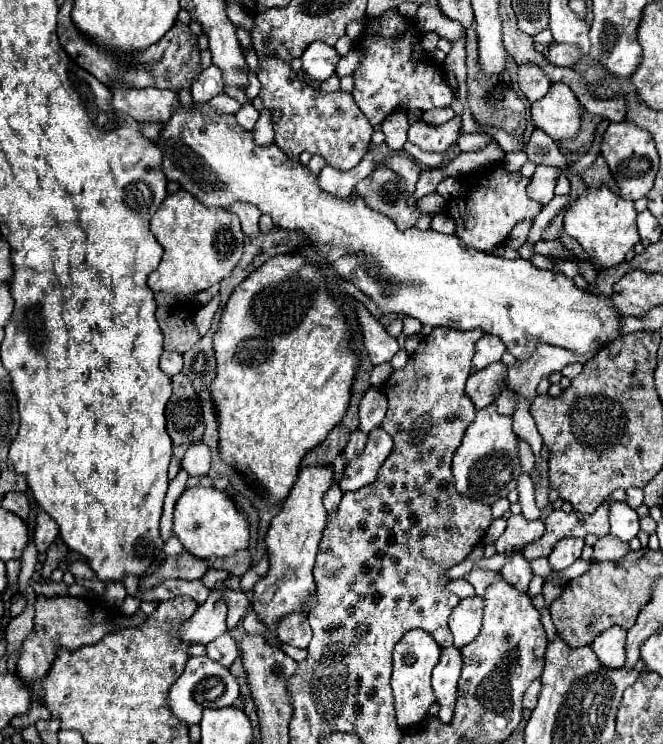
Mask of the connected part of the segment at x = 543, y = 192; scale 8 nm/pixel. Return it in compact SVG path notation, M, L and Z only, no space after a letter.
M537 166L535 174L531 176L531 182L529 182L529 190L527 190L529 196L541 204L547 204L553 198L553 188L555 188L559 176L561 176L559 168Z

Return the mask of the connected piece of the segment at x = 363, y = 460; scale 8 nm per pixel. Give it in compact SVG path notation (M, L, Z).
M375 428L369 434L363 454L345 466L345 474L339 482L339 488L343 492L349 492L349 490L359 490L367 484L373 484L377 470L381 468L385 458L391 454L391 450L393 450L393 440L389 438L389 434L385 434L385 430L381 428Z

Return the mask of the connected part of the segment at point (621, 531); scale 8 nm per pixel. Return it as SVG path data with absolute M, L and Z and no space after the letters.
M615 502L611 504L611 534L623 542L629 542L637 536L639 532L639 518L637 512L633 508L629 508L627 504Z

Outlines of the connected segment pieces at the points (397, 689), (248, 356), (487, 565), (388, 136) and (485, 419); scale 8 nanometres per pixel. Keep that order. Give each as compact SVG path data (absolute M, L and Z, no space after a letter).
M417 628L409 630L393 650L393 676L391 676L391 686L393 686L393 696L395 696L395 712L397 712L397 724L401 728L409 728L417 722L421 722L429 714L429 706L435 702L435 694L431 690L431 670L437 664L441 648L437 646L435 638Z
M285 254L285 256L273 256L269 258L261 268L257 268L255 272L251 272L229 296L223 314L221 314L221 322L219 322L219 330L213 336L213 350L215 350L215 360L217 360L217 368L215 368L215 380L209 386L211 398L215 402L215 410L217 410L217 420L219 420L219 456L225 464L231 464L237 472L251 472L255 474L255 478L259 480L259 484L265 490L265 504L273 506L283 502L289 496L289 490L293 488L293 482L297 478L299 472L299 462L301 458L315 448L317 444L321 444L325 440L325 436L331 432L333 426L337 426L337 422L341 422L347 406L349 406L349 398L351 398L351 384L357 372L357 358L351 354L351 330L345 322L345 318L337 312L337 306L333 302L333 298L329 296L327 288L325 288L325 278L321 274L321 270L313 264L309 264L303 256L299 254Z
M495 554L495 556L491 556L491 558L481 558L481 560L477 560L477 566L481 568L481 570L495 570L495 572L499 572L501 570L501 566L505 564L505 558L507 558L509 554Z
M403 110L391 112L385 122L381 124L381 130L385 134L385 144L391 150L403 150L403 144L407 142L407 130L409 130L409 120Z
M489 404L485 410L477 412L475 422L467 428L461 446L455 452L453 458L453 476L455 486L461 494L469 494L473 500L481 500L483 504L495 504L499 498L505 498L511 490L517 488L517 478L521 476L521 462L519 462L519 438L513 432L513 416L499 414L497 404Z

